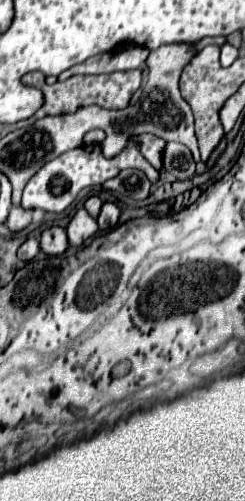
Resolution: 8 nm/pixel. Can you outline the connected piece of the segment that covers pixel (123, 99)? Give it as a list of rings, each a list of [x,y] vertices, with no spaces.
[[[126,70],[126,72],[112,72],[112,74],[86,74],[86,76],[70,76],[64,82],[56,82],[48,86],[44,82],[44,74],[32,72],[26,74],[26,84],[34,86],[42,92],[44,104],[38,110],[38,116],[46,114],[60,114],[60,112],[74,112],[78,106],[88,106],[88,104],[98,104],[108,110],[120,110],[128,106],[130,96],[134,90],[138,90],[142,84],[142,72],[140,70]]]

